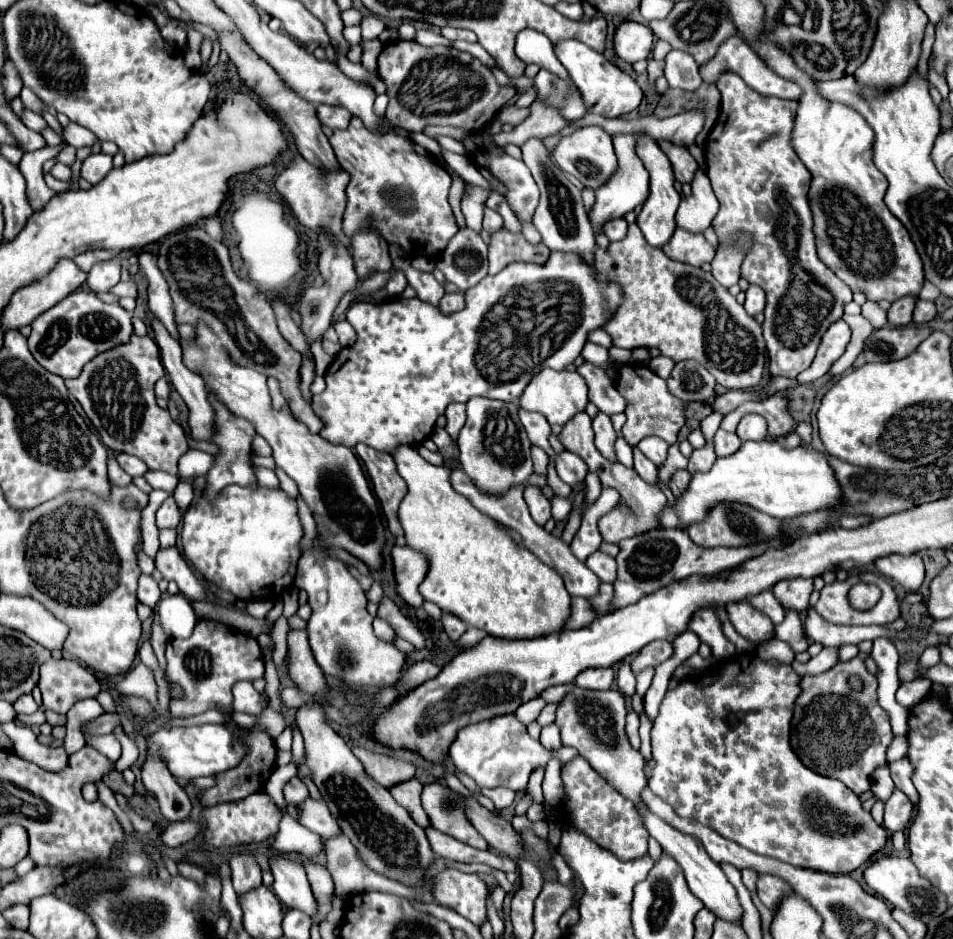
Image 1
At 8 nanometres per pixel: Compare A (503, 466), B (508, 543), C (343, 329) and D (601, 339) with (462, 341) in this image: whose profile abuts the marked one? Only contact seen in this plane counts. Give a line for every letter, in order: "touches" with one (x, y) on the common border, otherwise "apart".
A: touches (491, 398)
B: touches (405, 444)
C: touches (355, 332)
D: touches (591, 331)

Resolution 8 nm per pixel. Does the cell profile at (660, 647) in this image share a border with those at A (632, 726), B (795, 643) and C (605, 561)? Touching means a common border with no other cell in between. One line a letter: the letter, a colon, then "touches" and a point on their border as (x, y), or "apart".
A: apart
B: apart
C: apart

